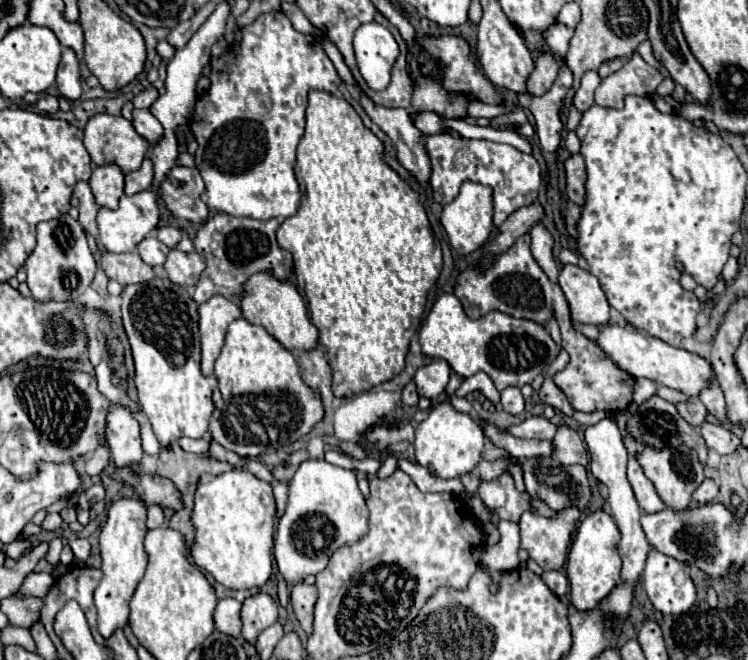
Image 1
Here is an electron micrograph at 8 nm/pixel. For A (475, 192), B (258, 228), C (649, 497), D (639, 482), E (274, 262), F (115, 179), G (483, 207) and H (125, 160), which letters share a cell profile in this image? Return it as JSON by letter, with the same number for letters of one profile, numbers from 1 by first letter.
{"A":1,"B":2,"C":3,"D":3,"E":2,"F":4,"G":1,"H":5}

